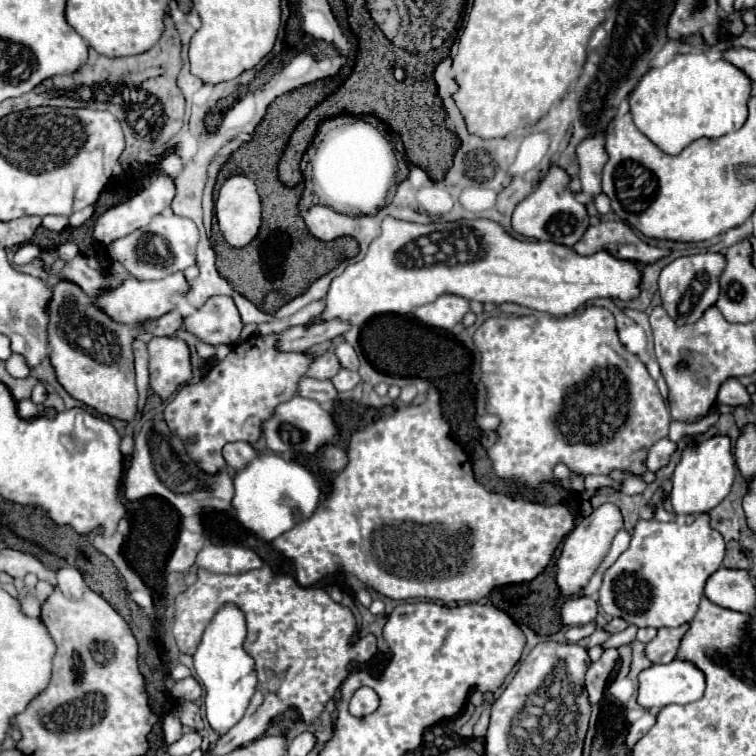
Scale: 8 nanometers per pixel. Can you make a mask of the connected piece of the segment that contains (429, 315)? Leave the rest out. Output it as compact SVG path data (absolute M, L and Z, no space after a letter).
M443 294L435 302L417 308L415 316L429 326L451 330L455 324L459 324L463 320L463 316L469 310L471 310L469 300L455 296L455 294Z

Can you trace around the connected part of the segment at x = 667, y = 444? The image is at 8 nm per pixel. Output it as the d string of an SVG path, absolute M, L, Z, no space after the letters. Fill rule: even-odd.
M667 438L659 440L657 444L653 444L653 448L647 450L647 458L645 458L647 470L655 472L655 470L659 470L661 466L665 466L665 464L669 462L673 450L675 450L675 442L671 442L671 440L667 440Z

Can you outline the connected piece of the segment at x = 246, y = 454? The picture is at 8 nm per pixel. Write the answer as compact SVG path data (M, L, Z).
M233 442L223 448L223 456L227 460L227 466L231 470L237 470L237 468L245 468L245 464L249 464L253 456L257 456L257 450L247 442Z

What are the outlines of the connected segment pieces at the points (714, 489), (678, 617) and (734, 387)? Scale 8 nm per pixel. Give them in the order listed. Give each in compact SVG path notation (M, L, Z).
M715 434L703 442L695 438L681 452L681 462L673 472L673 490L671 490L671 504L675 514L701 514L715 508L731 490L735 478L735 458L731 452L731 438L725 434Z
M701 514L693 524L683 522L659 522L659 520L639 520L629 548L617 558L617 562L605 572L603 584L599 590L599 604L609 616L625 618L629 624L639 628L675 628L685 622L691 622L697 614L699 602L703 598L705 580L721 568L725 556L725 540L723 536L709 526L709 514Z
M729 378L719 388L717 404L729 404L729 406L741 404L741 406L749 408L751 406L751 396L749 396L749 392L745 390L743 384L739 384L735 378Z

